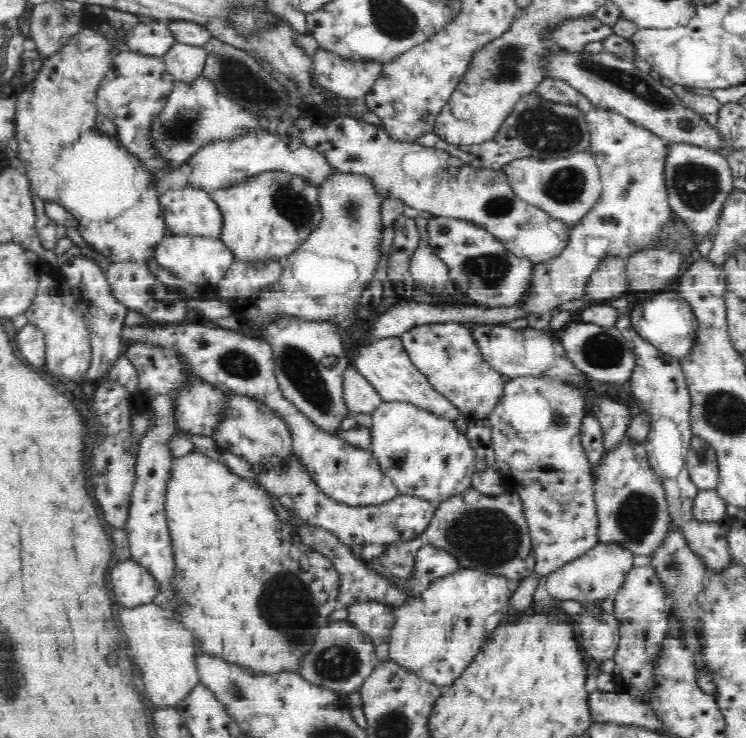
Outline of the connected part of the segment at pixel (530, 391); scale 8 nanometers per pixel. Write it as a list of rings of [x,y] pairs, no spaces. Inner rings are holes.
[[[548,374],[515,376],[506,379],[503,396],[488,418],[504,490],[516,493],[522,499],[536,557],[535,573],[547,578],[573,560],[588,555],[588,552],[602,543],[595,501],[594,467],[583,451],[580,440],[583,418],[590,414],[586,412],[586,398],[588,394],[582,385],[562,377]]]

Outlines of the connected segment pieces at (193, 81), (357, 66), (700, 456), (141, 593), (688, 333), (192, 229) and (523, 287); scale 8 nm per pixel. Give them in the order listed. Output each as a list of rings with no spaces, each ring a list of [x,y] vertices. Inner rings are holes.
[[[178,43],[163,59],[176,83],[182,83],[184,87],[192,87],[196,86],[203,76],[207,53],[204,48]]]
[[[323,49],[317,50],[313,61],[317,85],[346,99],[360,100],[370,93],[383,71],[383,63],[378,61],[350,60]]]
[[[693,435],[689,449],[683,455],[684,468],[691,481],[700,491],[714,490],[719,481],[719,466],[713,445],[702,437]]]
[[[132,560],[118,563],[110,574],[110,582],[118,604],[126,610],[152,603],[158,591],[154,577]]]
[[[678,292],[657,294],[652,299],[644,301],[638,310],[629,314],[629,318],[636,333],[657,346],[664,354],[682,360],[690,357],[695,351],[700,324],[690,303],[682,299]]]
[[[201,188],[169,189],[161,194],[161,205],[169,234],[220,239],[225,226],[225,216],[214,202],[213,196]]]
[[[432,216],[432,218],[429,219],[428,230],[429,242],[427,246],[431,247],[434,250],[434,253],[438,254],[438,257],[442,258],[442,261],[448,265],[449,281],[456,281],[457,288],[458,281],[466,282],[466,290],[469,294],[469,300],[466,300],[465,303],[467,306],[482,306],[488,308],[513,307],[514,305],[522,304],[525,300],[525,296],[529,295],[529,293],[534,290],[534,270],[536,270],[534,264],[530,263],[526,259],[517,258],[514,254],[506,251],[505,244],[502,244],[501,240],[498,240],[493,234],[490,234],[490,232],[488,232],[484,227],[467,220]]]

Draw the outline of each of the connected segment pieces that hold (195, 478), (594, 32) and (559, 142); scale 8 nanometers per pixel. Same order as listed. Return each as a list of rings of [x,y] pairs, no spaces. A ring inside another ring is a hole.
[[[199,452],[176,459],[170,466],[165,496],[165,513],[168,520],[167,525],[172,532],[177,568],[182,570],[182,572],[177,572],[176,583],[178,589],[182,588],[181,596],[185,597],[185,611],[182,611],[181,616],[177,618],[180,618],[183,626],[194,634],[194,645],[205,649],[206,652],[214,652],[216,656],[225,657],[226,660],[232,660],[236,664],[249,665],[258,672],[276,672],[279,669],[296,671],[295,661],[310,648],[317,628],[330,622],[329,615],[338,607],[342,573],[336,570],[334,563],[303,544],[294,522],[281,518],[270,495],[260,488],[254,479],[238,476],[225,464]]]
[[[598,19],[581,20],[581,23],[574,23],[573,26],[566,27],[556,34],[557,43],[570,54],[580,54],[585,52],[587,44],[593,42],[604,42],[614,32],[613,27]]]
[[[536,90],[523,96],[520,102],[516,103],[514,110],[505,120],[502,130],[492,141],[474,147],[456,146],[444,142],[444,139],[432,132],[421,136],[417,144],[428,149],[442,150],[458,159],[462,165],[473,169],[502,171],[504,167],[515,160],[550,160],[568,157],[572,153],[589,152],[591,134],[585,113],[578,106],[569,102],[548,100]]]

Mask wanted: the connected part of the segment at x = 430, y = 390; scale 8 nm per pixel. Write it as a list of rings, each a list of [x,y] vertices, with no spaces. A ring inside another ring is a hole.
[[[400,337],[380,339],[361,346],[351,364],[369,380],[386,402],[414,404],[415,407],[423,408],[439,417],[445,417],[452,423],[462,418],[461,409],[449,398],[436,391],[428,377],[422,374],[417,366],[414,366]]]

